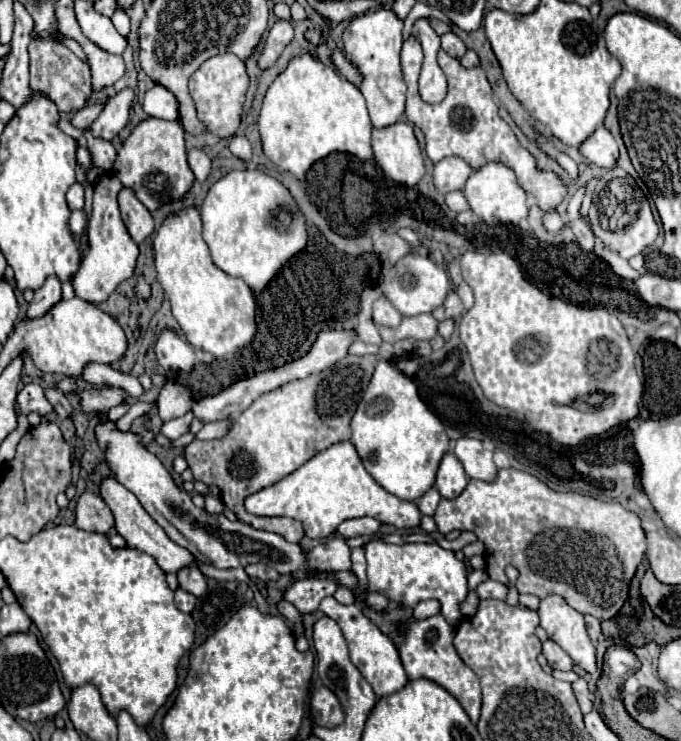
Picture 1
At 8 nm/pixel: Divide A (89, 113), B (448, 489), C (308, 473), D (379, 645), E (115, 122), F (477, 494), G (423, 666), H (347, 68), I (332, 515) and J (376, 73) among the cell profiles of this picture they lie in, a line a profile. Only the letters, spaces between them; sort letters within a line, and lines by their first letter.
A
B
C I
D
E
F
G
H
J

